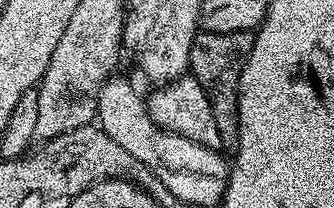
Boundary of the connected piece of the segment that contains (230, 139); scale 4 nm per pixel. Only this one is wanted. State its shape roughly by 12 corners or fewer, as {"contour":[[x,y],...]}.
{"contour":[[255,31],[198,32],[189,73],[237,154],[238,89]]}

